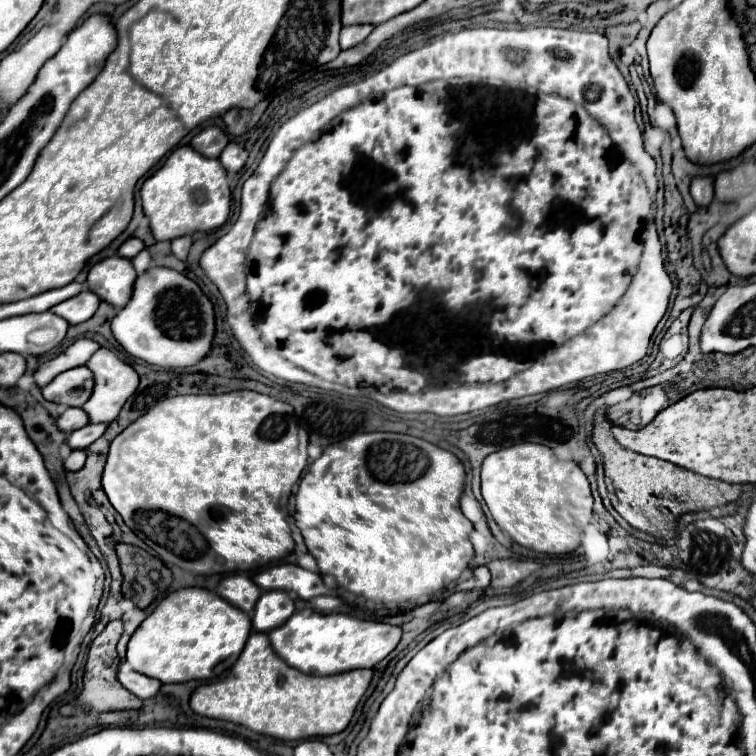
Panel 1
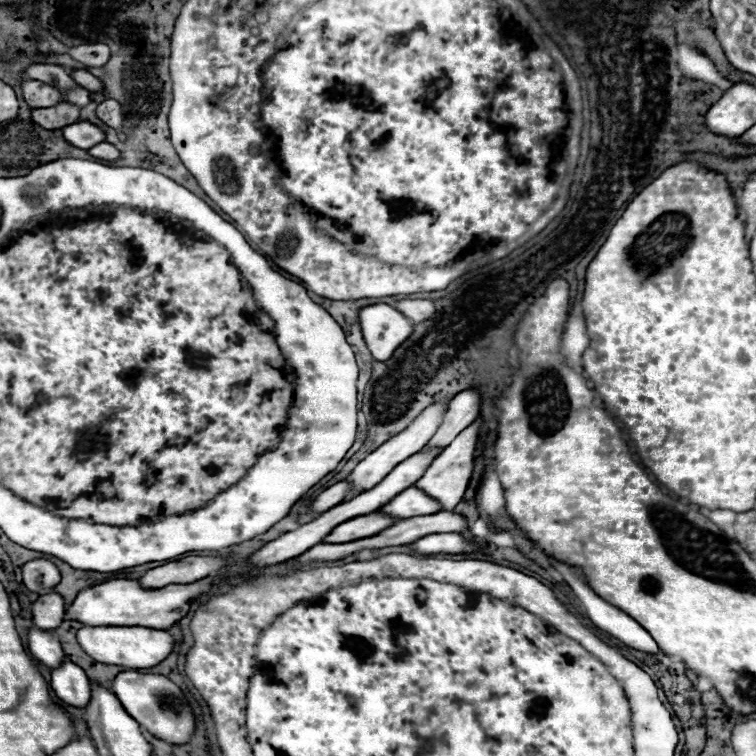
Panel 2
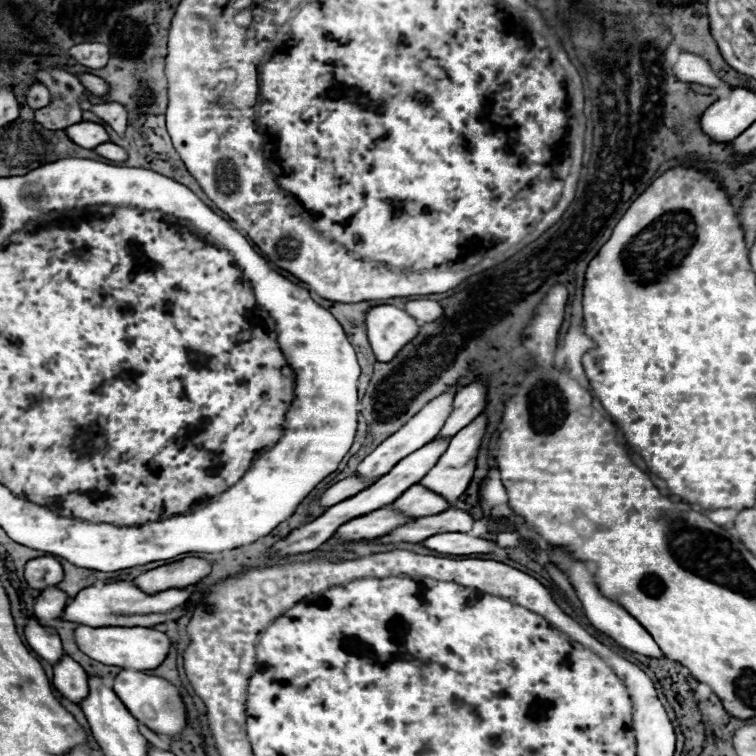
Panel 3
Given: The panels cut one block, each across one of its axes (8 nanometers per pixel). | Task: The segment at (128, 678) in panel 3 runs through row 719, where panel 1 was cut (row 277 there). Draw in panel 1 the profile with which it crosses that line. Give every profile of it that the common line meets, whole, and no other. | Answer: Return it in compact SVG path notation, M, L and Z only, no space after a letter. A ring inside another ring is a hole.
M154 266L138 274L130 302L112 318L112 332L128 354L148 364L186 368L204 358L212 346L214 310L194 280L178 270Z

